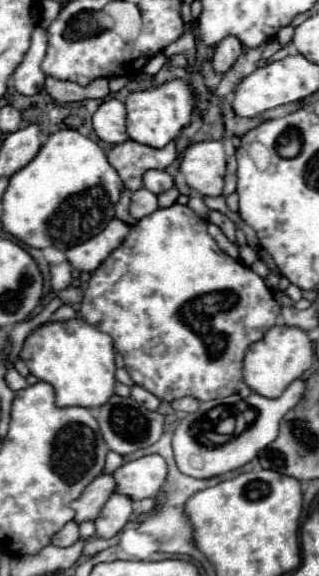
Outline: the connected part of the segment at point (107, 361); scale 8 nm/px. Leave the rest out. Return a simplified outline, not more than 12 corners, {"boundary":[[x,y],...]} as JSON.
{"boundary":[[49,322],[21,350],[57,406],[101,406],[115,388],[109,334]]}

